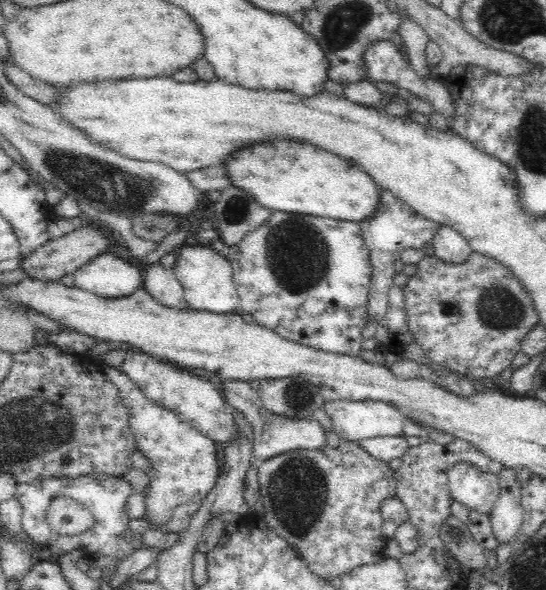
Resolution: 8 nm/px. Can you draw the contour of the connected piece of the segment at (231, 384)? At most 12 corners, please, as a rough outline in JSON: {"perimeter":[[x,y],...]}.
{"perimeter":[[222,378],[226,405],[255,436],[255,462],[287,451],[322,449],[317,420],[268,411],[249,381]]}

